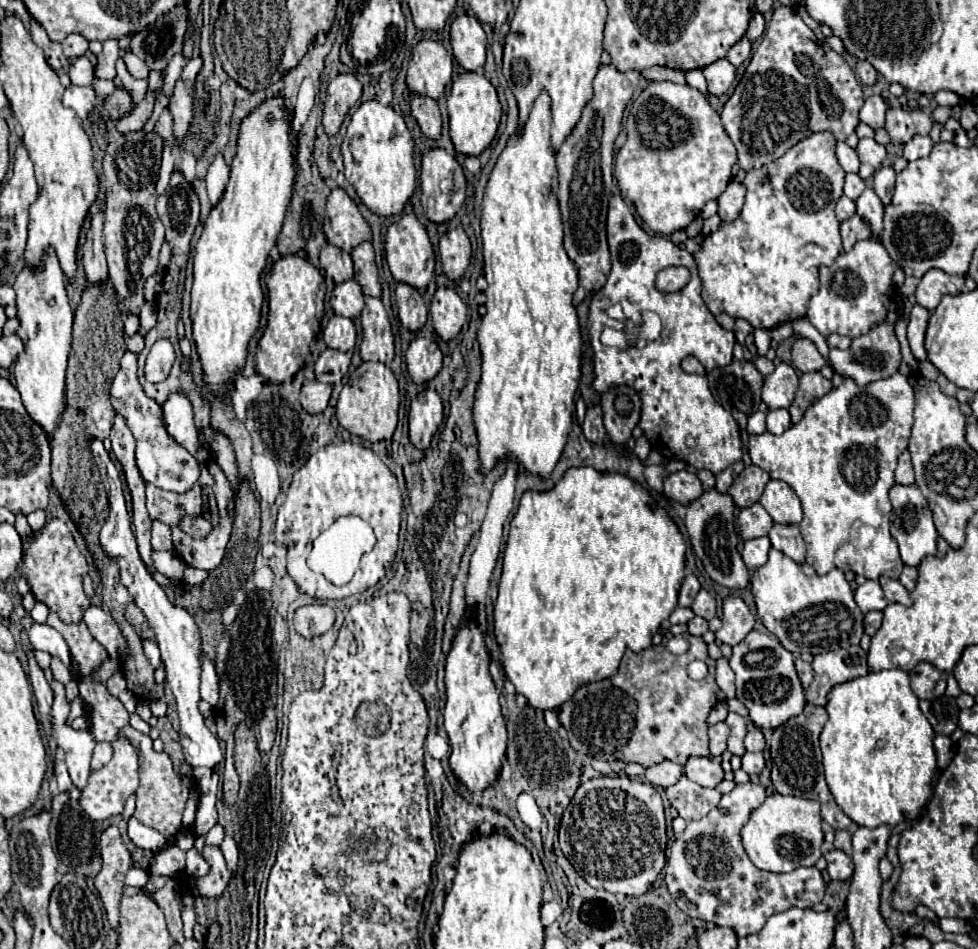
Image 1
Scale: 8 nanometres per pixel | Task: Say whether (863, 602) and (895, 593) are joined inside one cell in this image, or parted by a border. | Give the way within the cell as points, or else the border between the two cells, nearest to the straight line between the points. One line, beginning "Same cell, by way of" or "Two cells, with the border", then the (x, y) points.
Two cells, with the border (878, 580), (878, 583), (880, 583), (882, 591), (886, 596), (886, 599), (888, 599), (889, 601), (889, 604)

